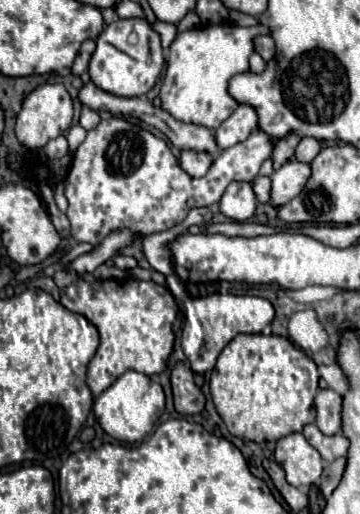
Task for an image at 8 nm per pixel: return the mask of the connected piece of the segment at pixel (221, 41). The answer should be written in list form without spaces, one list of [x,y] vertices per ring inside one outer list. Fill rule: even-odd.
[[[231,22],[181,32],[169,48],[167,70],[159,92],[161,108],[185,124],[217,130],[239,106],[239,102],[227,92],[227,84],[235,74],[249,70],[249,56],[255,52],[253,38],[261,34],[269,34],[269,28],[263,24],[243,28]]]

